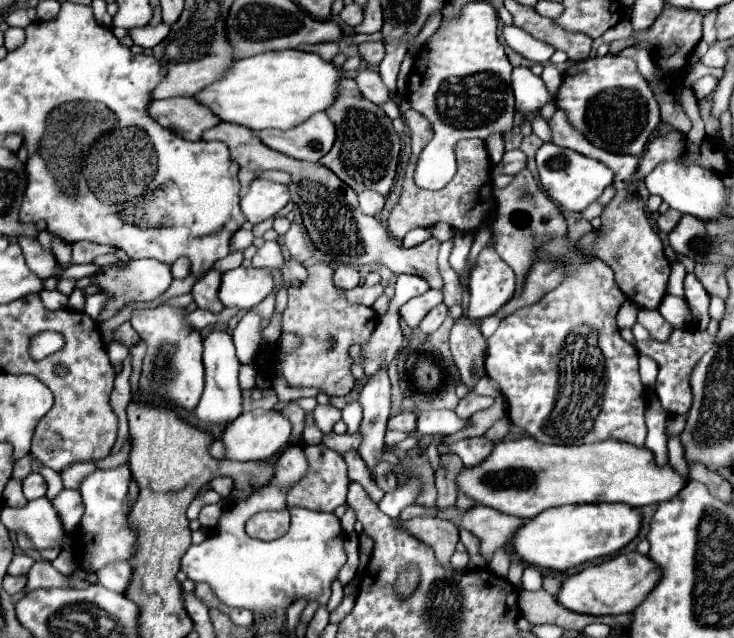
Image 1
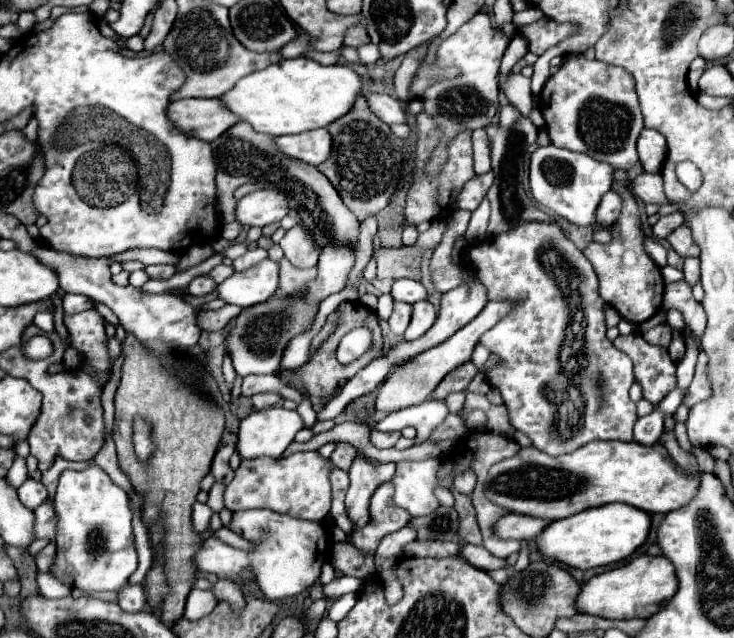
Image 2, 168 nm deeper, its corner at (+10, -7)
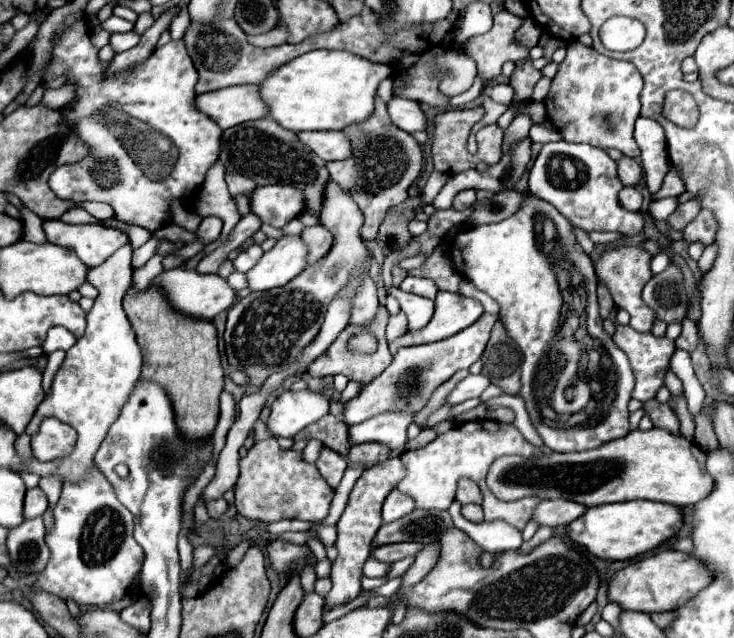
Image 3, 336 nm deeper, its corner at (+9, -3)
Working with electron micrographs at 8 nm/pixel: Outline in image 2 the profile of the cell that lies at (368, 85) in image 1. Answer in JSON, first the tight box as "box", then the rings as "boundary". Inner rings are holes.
{"box":[366,92,406,124],"boundary":[[[366,92],[366,102],[370,104],[370,110],[386,124],[402,124],[406,122],[406,110],[404,106],[394,100],[390,94],[374,94]]]}

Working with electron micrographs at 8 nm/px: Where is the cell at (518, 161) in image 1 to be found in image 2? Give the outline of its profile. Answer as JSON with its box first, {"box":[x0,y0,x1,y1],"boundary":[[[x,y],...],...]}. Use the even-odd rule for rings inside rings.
{"box":[456,170,494,210],"boundary":[[[490,170],[486,174],[480,174],[480,176],[474,176],[462,188],[462,194],[456,200],[456,206],[462,208],[462,210],[476,210],[480,206],[482,198],[486,196],[486,192],[490,190],[492,182],[494,182],[494,170]]]}

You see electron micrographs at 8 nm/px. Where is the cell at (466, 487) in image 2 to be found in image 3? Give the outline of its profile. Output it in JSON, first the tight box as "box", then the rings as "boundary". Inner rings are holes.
{"box":[457,478,483,506],"boundary":[[[463,478],[459,482],[459,488],[457,488],[457,502],[461,506],[465,506],[465,504],[481,504],[483,502],[483,496],[481,496],[479,486],[473,480]]]}

